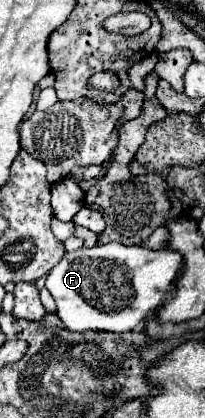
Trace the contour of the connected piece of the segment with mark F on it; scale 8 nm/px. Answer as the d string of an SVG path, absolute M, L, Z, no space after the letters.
M110 242L110 262L98 262L98 254L98 248L82 248L74 254L64 254L46 278L46 288L58 308L56 314L68 330L134 330L138 322L164 302L182 262L178 250L148 250L142 246L124 246L114 242Z

